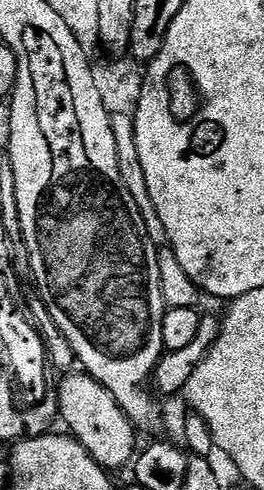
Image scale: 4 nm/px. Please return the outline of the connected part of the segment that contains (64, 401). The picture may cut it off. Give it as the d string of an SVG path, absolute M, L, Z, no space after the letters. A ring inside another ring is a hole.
M84 371L66 372L60 379L61 386L56 386L60 420L65 420L64 428L77 442L92 455L101 468L106 471L121 469L134 460L138 448L134 425L129 416L119 407L117 400L94 377Z

